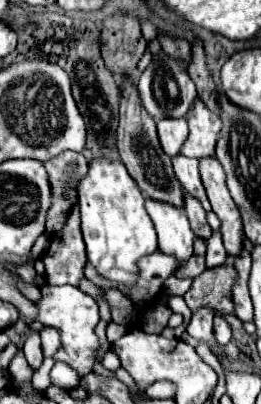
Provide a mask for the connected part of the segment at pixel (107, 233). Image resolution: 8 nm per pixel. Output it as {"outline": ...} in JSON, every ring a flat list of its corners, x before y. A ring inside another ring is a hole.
{"outline":[[104,157,90,161,88,173,80,179,76,191,88,261,102,277,110,277,112,281,128,285,134,283,138,277,136,261,158,247,154,225,144,209,146,197,138,185,134,185,134,179,120,161,108,161]]}

